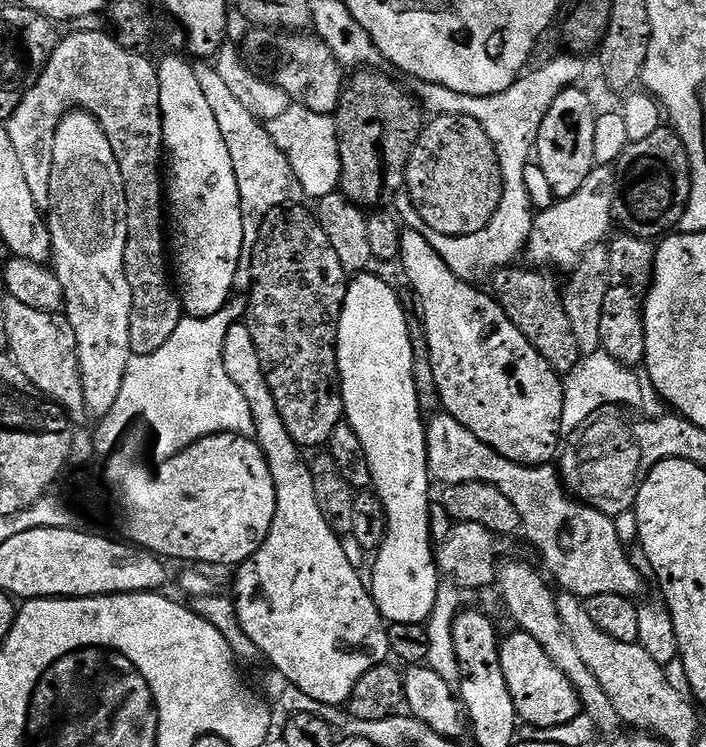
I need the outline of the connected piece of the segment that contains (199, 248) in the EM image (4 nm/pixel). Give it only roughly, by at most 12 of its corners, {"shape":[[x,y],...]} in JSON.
{"shape":[[159,61],[170,264],[185,313],[234,296],[238,178],[195,67]]}

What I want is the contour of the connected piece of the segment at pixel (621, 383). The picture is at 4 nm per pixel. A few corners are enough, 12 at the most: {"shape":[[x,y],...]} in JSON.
{"shape":[[606,351],[563,377],[560,435],[609,406],[639,409],[640,376]]}

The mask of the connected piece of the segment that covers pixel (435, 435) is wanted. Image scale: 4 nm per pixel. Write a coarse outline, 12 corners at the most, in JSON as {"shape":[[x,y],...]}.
{"shape":[[427,421],[441,485],[492,484],[565,592],[639,597],[616,521],[552,464],[511,460]]}

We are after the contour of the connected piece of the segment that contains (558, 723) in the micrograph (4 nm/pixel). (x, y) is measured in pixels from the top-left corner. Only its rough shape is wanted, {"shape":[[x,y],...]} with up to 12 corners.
{"shape":[[503,637],[502,671],[519,719],[563,728],[580,695],[546,650]]}

